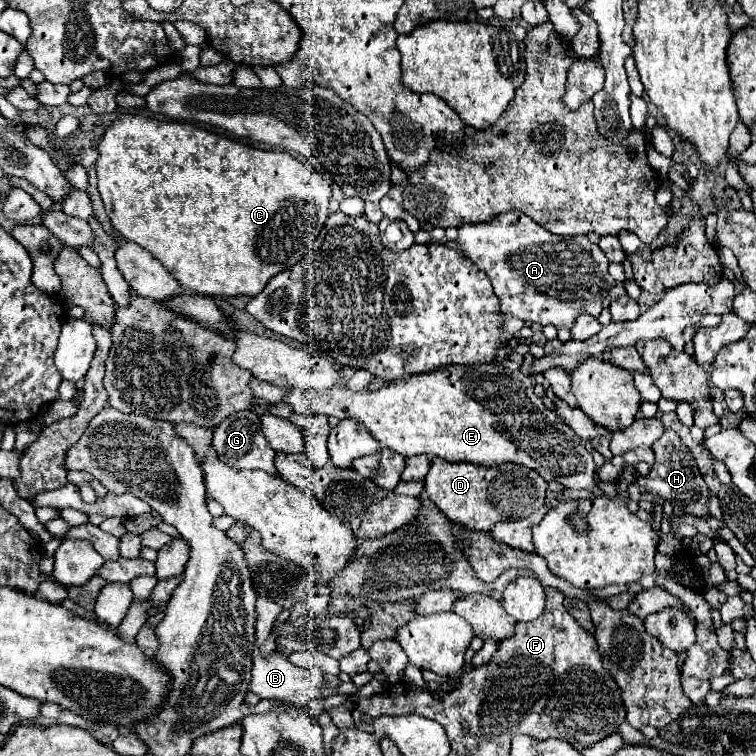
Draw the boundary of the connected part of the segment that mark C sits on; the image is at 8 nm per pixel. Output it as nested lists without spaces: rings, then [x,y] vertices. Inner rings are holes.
[[[120,115],[102,135],[102,141],[98,145],[100,157],[96,163],[96,171],[98,171],[98,191],[104,199],[104,207],[106,207],[106,215],[112,221],[112,227],[128,241],[138,243],[140,247],[144,247],[146,251],[150,251],[162,265],[166,265],[166,269],[174,275],[174,279],[188,291],[192,293],[200,293],[200,295],[208,295],[208,297],[232,297],[232,295],[258,295],[266,283],[278,275],[280,271],[292,267],[294,263],[298,263],[304,257],[304,249],[306,245],[316,239],[316,235],[322,231],[324,221],[328,219],[328,201],[330,201],[330,193],[332,187],[326,179],[322,179],[322,175],[318,171],[314,171],[312,167],[300,163],[296,157],[292,157],[290,153],[284,151],[262,151],[256,147],[244,147],[238,141],[232,141],[228,137],[222,137],[218,133],[212,131],[204,131],[204,129],[196,129],[190,123],[176,123],[176,121],[158,121],[158,119],[150,119],[144,115]]]

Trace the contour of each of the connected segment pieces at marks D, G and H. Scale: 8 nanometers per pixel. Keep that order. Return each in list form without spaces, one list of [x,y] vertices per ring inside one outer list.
[[[430,459],[430,471],[424,479],[424,491],[436,507],[456,525],[472,531],[488,531],[498,521],[518,521],[544,505],[548,483],[534,471],[524,471],[516,465],[500,465],[496,469],[472,463],[448,463]]]
[[[238,411],[234,415],[230,415],[228,419],[224,419],[216,429],[214,429],[214,439],[212,439],[212,449],[216,451],[218,459],[226,465],[230,465],[236,471],[242,469],[260,469],[272,475],[278,475],[276,467],[274,467],[274,457],[276,453],[266,445],[268,441],[264,439],[264,435],[260,433],[260,423],[258,423],[258,415],[252,411]]]
[[[666,429],[664,435],[652,445],[652,449],[656,453],[656,463],[652,465],[650,473],[646,477],[640,477],[636,483],[644,491],[648,491],[652,495],[660,495],[666,501],[670,501],[674,513],[678,513],[678,515],[694,515],[694,517],[704,517],[704,519],[710,517],[710,513],[708,513],[708,497],[710,497],[708,485],[704,483],[690,449],[680,441],[676,431]]]

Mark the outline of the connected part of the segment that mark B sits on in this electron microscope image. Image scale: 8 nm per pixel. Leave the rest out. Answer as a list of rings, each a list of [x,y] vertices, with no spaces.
[[[270,653],[268,657],[262,657],[262,655],[254,657],[250,691],[254,691],[260,699],[282,699],[298,705],[308,705],[312,701],[322,699],[320,695],[322,685],[324,685],[324,673],[320,669],[296,667],[288,661],[286,655],[280,655],[280,653]]]

